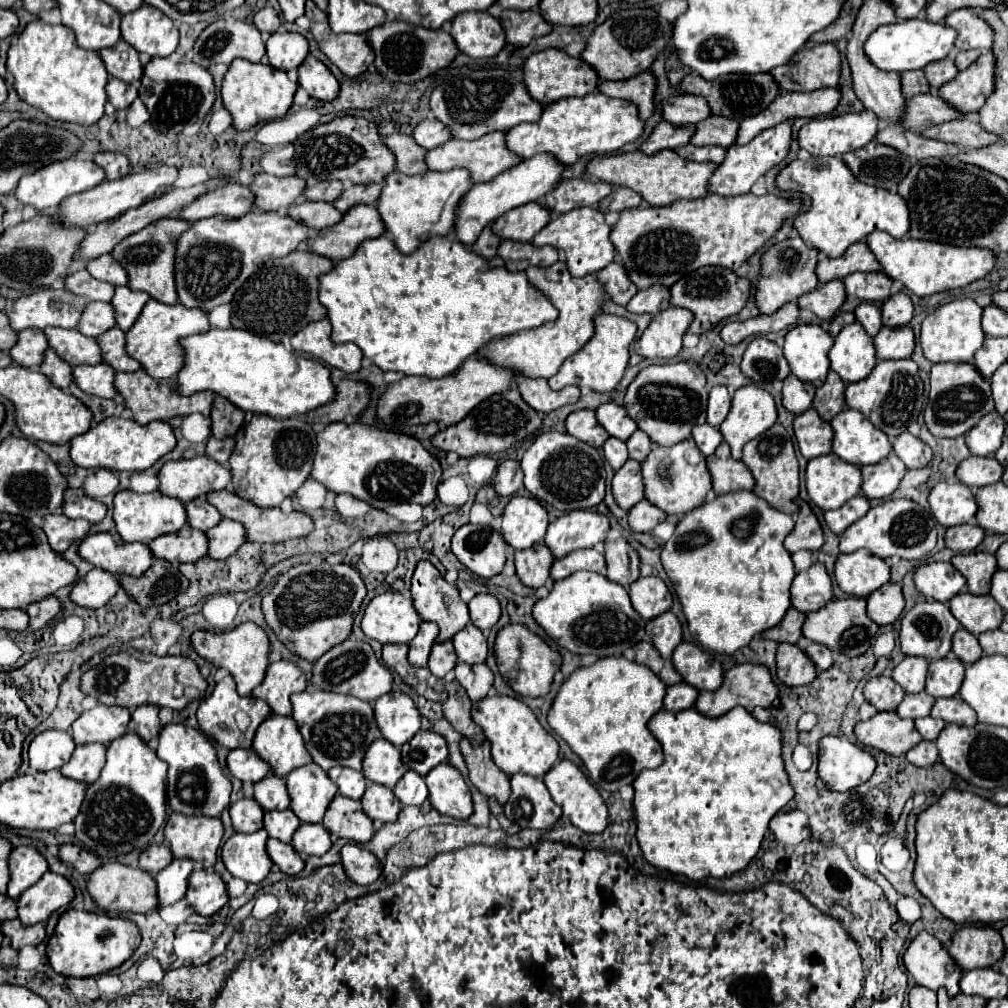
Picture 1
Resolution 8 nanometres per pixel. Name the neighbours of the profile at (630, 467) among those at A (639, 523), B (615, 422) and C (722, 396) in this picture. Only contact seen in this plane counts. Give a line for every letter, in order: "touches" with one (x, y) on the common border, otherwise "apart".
A: touches (636, 503)
B: apart
C: apart

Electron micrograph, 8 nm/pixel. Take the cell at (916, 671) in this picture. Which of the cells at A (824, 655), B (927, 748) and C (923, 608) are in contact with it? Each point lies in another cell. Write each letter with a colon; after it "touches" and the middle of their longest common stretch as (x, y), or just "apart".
A: apart
B: apart
C: touches (917, 656)

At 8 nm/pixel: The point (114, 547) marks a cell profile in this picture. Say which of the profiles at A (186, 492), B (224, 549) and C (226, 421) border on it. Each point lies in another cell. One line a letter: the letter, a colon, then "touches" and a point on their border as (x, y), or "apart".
A: apart
B: apart
C: apart

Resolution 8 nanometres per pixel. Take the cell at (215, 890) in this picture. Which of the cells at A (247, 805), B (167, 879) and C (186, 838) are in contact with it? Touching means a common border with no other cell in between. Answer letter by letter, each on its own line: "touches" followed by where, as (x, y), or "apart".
A: apart
B: touches (187, 882)
C: touches (203, 868)

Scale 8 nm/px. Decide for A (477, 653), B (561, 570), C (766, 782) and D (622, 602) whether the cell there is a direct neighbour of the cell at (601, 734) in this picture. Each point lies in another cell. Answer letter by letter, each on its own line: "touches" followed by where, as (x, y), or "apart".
A: apart
B: apart
C: touches (658, 743)
D: touches (610, 655)

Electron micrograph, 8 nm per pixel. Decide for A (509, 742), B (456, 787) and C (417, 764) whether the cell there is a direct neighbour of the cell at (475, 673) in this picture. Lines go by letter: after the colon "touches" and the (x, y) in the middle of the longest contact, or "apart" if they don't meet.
A: touches (479, 699)
B: apart
C: apart

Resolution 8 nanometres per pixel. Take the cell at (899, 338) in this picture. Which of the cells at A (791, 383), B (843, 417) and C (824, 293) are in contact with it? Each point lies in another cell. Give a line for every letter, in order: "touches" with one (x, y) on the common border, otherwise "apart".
A: apart
B: apart
C: apart

